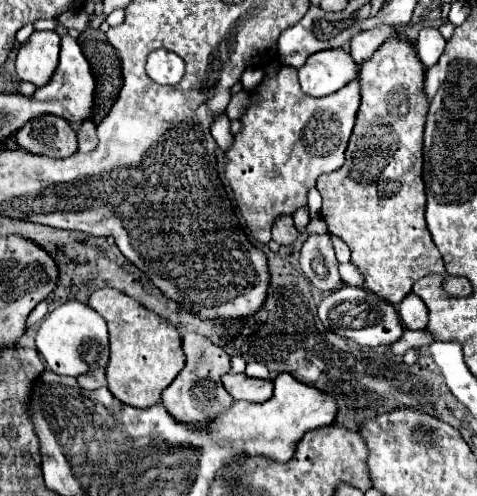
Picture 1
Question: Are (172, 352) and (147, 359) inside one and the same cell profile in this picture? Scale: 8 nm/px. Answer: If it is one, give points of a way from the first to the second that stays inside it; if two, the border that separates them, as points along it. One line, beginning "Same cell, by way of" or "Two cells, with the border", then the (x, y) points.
Same cell, by way of (158, 353)

